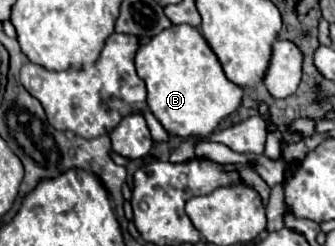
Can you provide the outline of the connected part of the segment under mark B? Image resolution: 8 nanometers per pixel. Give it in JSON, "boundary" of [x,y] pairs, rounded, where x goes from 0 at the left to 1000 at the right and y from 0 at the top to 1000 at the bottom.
{"boundary":[[[534,98],[475,130],[409,203],[403,268],[439,341],[445,447],[516,553],[624,553],[666,480],[719,431],[725,358],[672,317],[654,236],[582,106]]]}

